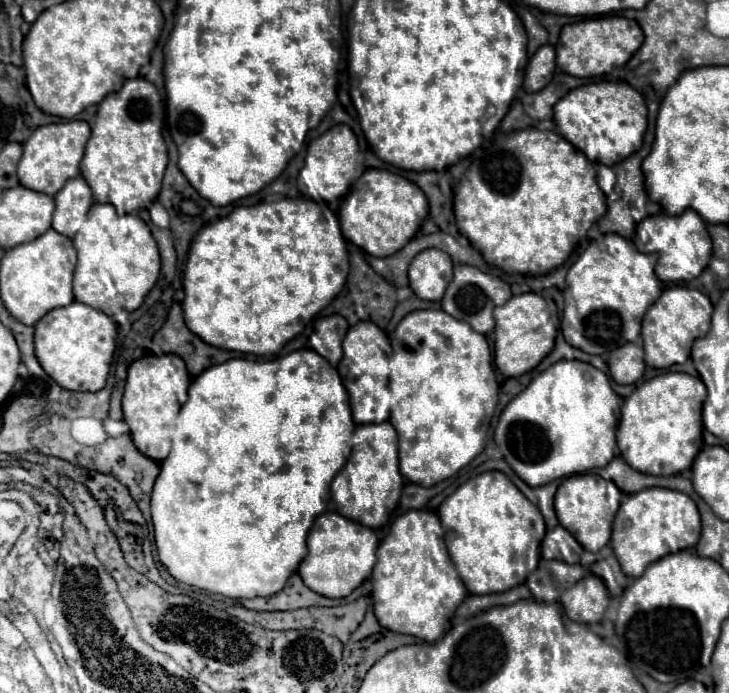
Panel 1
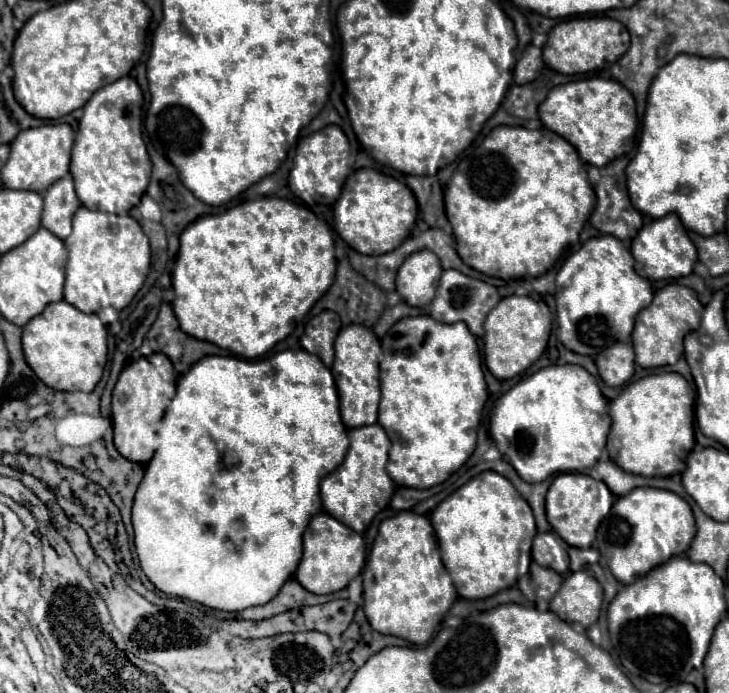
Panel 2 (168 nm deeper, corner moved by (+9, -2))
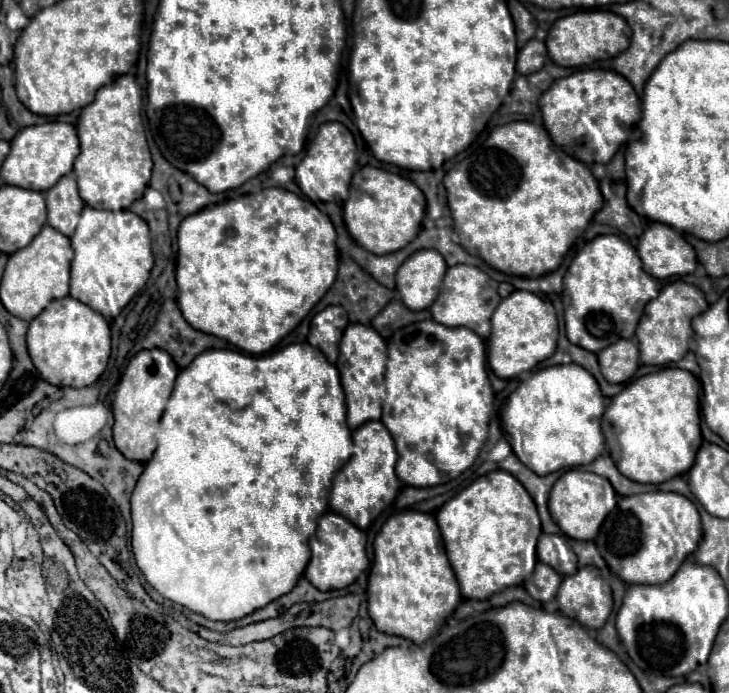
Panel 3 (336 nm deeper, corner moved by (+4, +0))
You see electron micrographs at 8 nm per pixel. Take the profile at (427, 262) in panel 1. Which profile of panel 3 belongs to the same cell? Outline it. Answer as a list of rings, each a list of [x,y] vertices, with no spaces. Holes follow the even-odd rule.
[[[438,250],[414,252],[396,272],[396,290],[410,310],[426,310],[436,300],[446,260]]]

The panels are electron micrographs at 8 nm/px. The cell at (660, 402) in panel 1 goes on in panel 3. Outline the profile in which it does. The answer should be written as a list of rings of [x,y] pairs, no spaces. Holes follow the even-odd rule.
[[[667,366],[638,380],[630,381],[620,394],[611,398],[602,416],[602,434],[606,436],[612,460],[618,464],[618,470],[626,478],[642,484],[660,484],[692,468],[694,456],[702,444],[698,394],[700,382],[696,376],[692,376],[688,370]]]

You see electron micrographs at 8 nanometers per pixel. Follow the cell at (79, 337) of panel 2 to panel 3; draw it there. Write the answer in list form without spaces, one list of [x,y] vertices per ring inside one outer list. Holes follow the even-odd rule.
[[[70,296],[50,302],[28,328],[28,352],[40,376],[54,386],[82,388],[94,384],[110,358],[110,326],[102,314]]]

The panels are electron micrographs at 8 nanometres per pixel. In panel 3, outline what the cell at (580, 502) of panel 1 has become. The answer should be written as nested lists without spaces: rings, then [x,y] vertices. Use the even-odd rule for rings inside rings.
[[[568,470],[556,480],[550,492],[548,500],[550,514],[566,536],[574,540],[594,540],[602,520],[616,507],[616,495],[616,491],[607,479],[592,472]]]

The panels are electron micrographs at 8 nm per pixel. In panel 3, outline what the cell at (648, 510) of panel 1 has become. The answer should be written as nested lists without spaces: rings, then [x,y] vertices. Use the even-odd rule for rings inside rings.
[[[654,490],[638,496],[620,496],[594,542],[610,570],[624,582],[662,584],[696,550],[700,536],[702,526],[696,506],[682,494]]]

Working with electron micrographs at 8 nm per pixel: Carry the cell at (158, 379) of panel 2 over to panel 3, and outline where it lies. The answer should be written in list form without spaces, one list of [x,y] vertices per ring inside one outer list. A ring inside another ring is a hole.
[[[140,350],[126,366],[122,380],[118,384],[114,402],[112,402],[112,414],[114,414],[114,444],[116,448],[128,458],[136,462],[148,462],[154,454],[156,442],[152,436],[152,424],[156,424],[164,412],[166,400],[172,394],[174,382],[178,376],[178,366],[170,358],[168,352],[158,350],[156,352],[156,366],[150,350]]]

